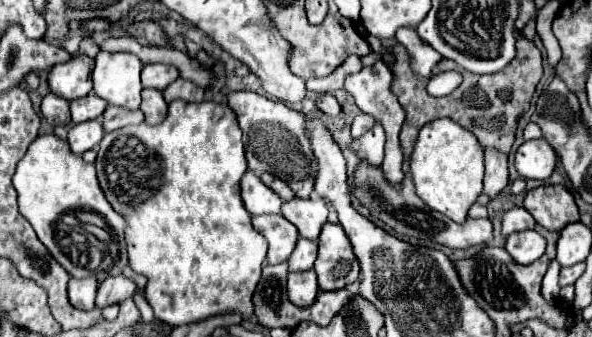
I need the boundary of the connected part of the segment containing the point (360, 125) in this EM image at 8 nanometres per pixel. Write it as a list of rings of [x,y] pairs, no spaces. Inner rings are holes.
[[[366,113],[356,115],[354,121],[352,121],[352,125],[350,125],[350,129],[352,129],[352,137],[354,137],[354,139],[362,137],[362,133],[370,131],[372,125],[374,125],[374,117],[370,117],[370,115],[366,115]]]

